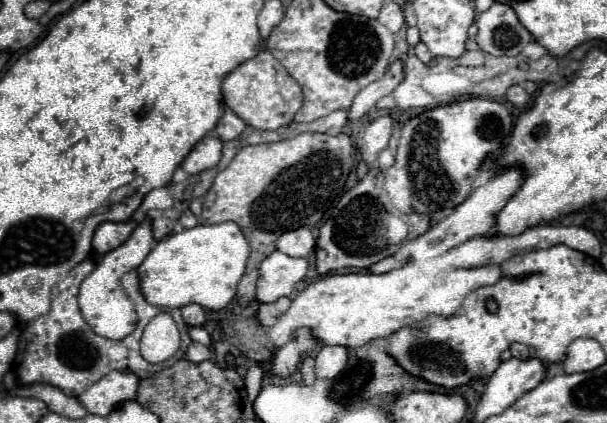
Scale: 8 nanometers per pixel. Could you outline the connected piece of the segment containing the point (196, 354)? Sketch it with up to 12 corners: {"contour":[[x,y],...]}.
{"contour":[[191,342],[185,356],[191,362],[211,358],[211,348]]}

